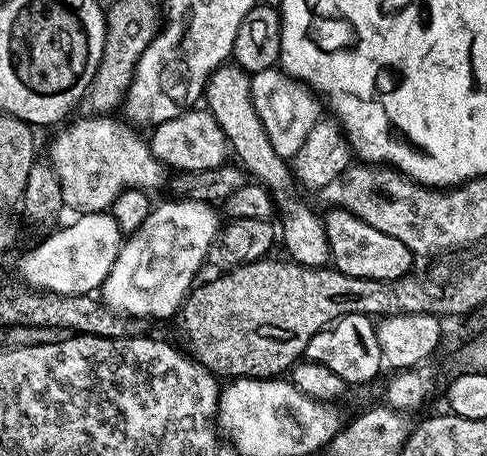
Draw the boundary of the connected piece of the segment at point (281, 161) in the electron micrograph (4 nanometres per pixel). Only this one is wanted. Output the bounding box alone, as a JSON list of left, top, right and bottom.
[203,65,330,267]

